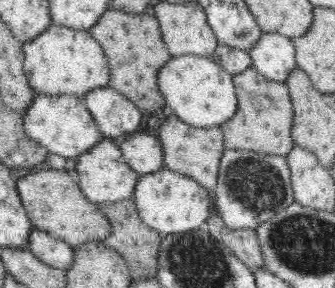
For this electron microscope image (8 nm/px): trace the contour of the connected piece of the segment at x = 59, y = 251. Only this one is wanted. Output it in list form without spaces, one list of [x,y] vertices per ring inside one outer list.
[[[33,228],[28,245],[29,250],[49,267],[68,271],[72,265],[72,247],[55,235]]]

